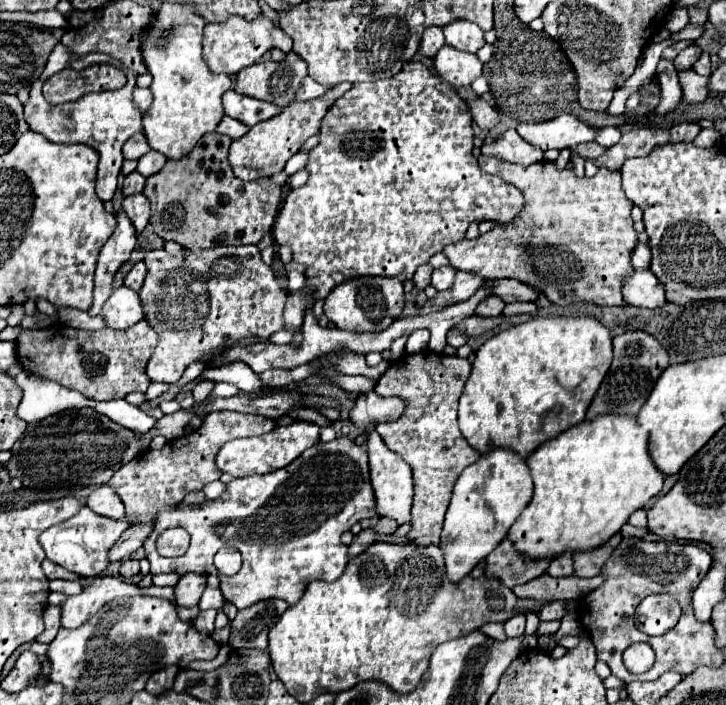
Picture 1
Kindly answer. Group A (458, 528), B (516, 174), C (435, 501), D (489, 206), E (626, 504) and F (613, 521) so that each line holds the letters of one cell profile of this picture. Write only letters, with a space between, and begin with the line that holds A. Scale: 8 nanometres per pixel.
A
B
C
D
E F

